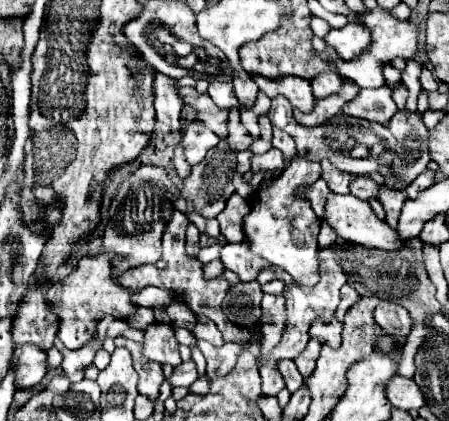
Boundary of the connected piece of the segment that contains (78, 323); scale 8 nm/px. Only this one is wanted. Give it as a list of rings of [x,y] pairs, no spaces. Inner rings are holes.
[[[114,252],[98,254],[98,256],[84,256],[78,260],[78,268],[64,278],[62,282],[52,282],[46,292],[46,302],[52,306],[52,312],[58,316],[58,338],[62,344],[70,350],[82,348],[88,340],[92,340],[98,320],[102,316],[114,316],[114,318],[128,318],[136,306],[130,302],[130,294],[126,288],[118,284],[118,280],[112,278],[112,262],[120,258],[114,256]]]

